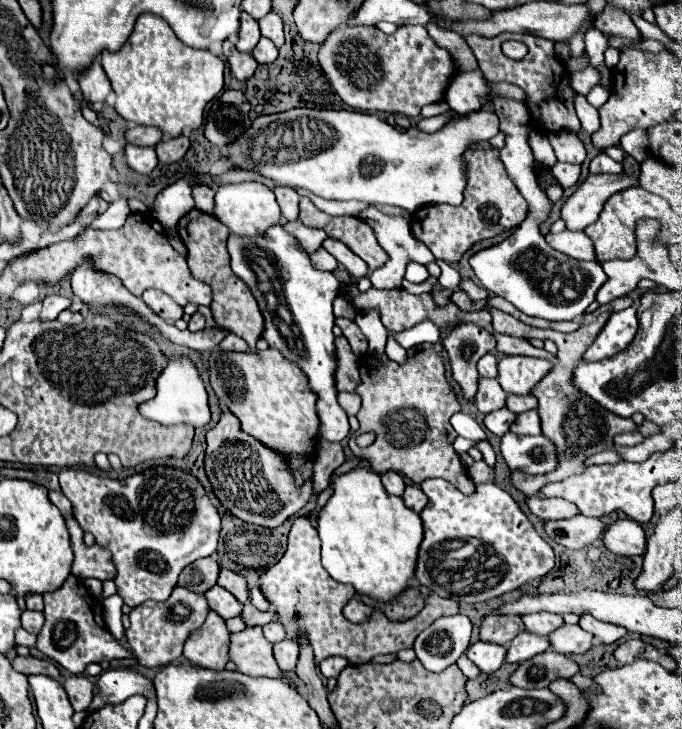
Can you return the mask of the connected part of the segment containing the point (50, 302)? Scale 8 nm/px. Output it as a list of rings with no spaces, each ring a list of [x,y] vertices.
[[[47,296],[45,300],[43,300],[43,310],[41,310],[41,316],[39,316],[39,320],[57,320],[57,316],[59,316],[59,312],[61,310],[65,310],[65,308],[69,308],[69,304],[71,304],[71,300],[69,298],[65,298],[65,296]]]

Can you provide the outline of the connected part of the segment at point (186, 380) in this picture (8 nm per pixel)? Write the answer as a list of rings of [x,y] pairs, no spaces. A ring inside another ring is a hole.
[[[173,354],[167,356],[167,364],[161,370],[161,374],[155,380],[155,396],[151,400],[145,400],[139,404],[139,414],[147,420],[159,422],[163,426],[177,426],[177,424],[189,424],[193,428],[203,428],[209,422],[209,404],[207,404],[207,390],[203,384],[203,378],[191,358],[185,354]]]

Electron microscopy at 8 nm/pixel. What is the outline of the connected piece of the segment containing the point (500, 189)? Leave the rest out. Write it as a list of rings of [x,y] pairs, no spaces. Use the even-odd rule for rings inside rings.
[[[467,150],[465,162],[465,200],[459,206],[431,204],[411,216],[411,232],[439,260],[457,262],[475,242],[493,238],[503,230],[517,228],[527,216],[527,202],[511,182],[495,150]]]

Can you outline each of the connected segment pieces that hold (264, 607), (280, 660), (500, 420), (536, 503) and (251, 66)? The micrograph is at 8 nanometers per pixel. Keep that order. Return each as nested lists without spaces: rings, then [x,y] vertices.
[[[255,586],[255,588],[249,592],[249,598],[251,598],[251,604],[253,604],[257,610],[261,610],[261,612],[267,612],[267,610],[269,610],[269,604],[267,604],[265,596],[259,592],[259,586]]]
[[[281,640],[273,646],[275,660],[281,668],[281,672],[293,672],[299,658],[299,644],[295,640]]]
[[[501,408],[501,410],[495,410],[495,412],[487,414],[485,420],[483,420],[483,424],[485,424],[485,428],[491,430],[493,434],[503,436],[505,432],[509,432],[509,424],[511,424],[513,420],[515,420],[513,412],[507,410],[507,408]]]
[[[527,496],[529,510],[541,520],[559,520],[577,514],[577,506],[563,500],[563,498],[541,498],[541,496]]]
[[[229,40],[223,42],[223,54],[225,54],[225,60],[229,62],[229,68],[237,80],[245,82],[255,74],[255,68],[257,68],[255,58],[251,54],[239,52],[233,42],[229,42]]]

